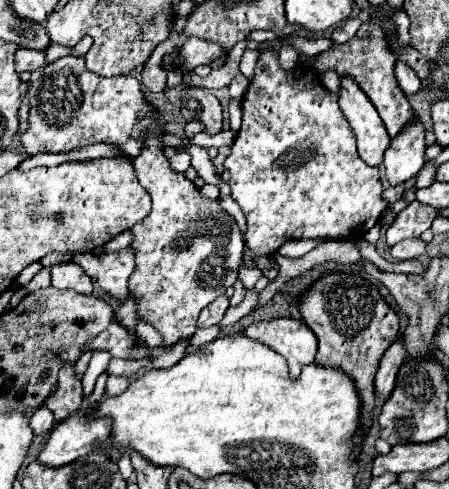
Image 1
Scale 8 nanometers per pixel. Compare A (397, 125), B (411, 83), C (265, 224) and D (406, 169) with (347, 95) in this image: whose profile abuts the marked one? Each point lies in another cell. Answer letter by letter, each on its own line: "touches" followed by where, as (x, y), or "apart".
A: touches (371, 102)
B: apart
C: touches (353, 135)
D: touches (385, 151)

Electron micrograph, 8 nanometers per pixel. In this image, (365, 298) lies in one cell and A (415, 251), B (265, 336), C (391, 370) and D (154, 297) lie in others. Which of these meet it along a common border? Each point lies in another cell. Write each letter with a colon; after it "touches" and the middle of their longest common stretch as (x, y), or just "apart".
A: apart
B: touches (315, 336)
C: touches (379, 363)
D: apart

